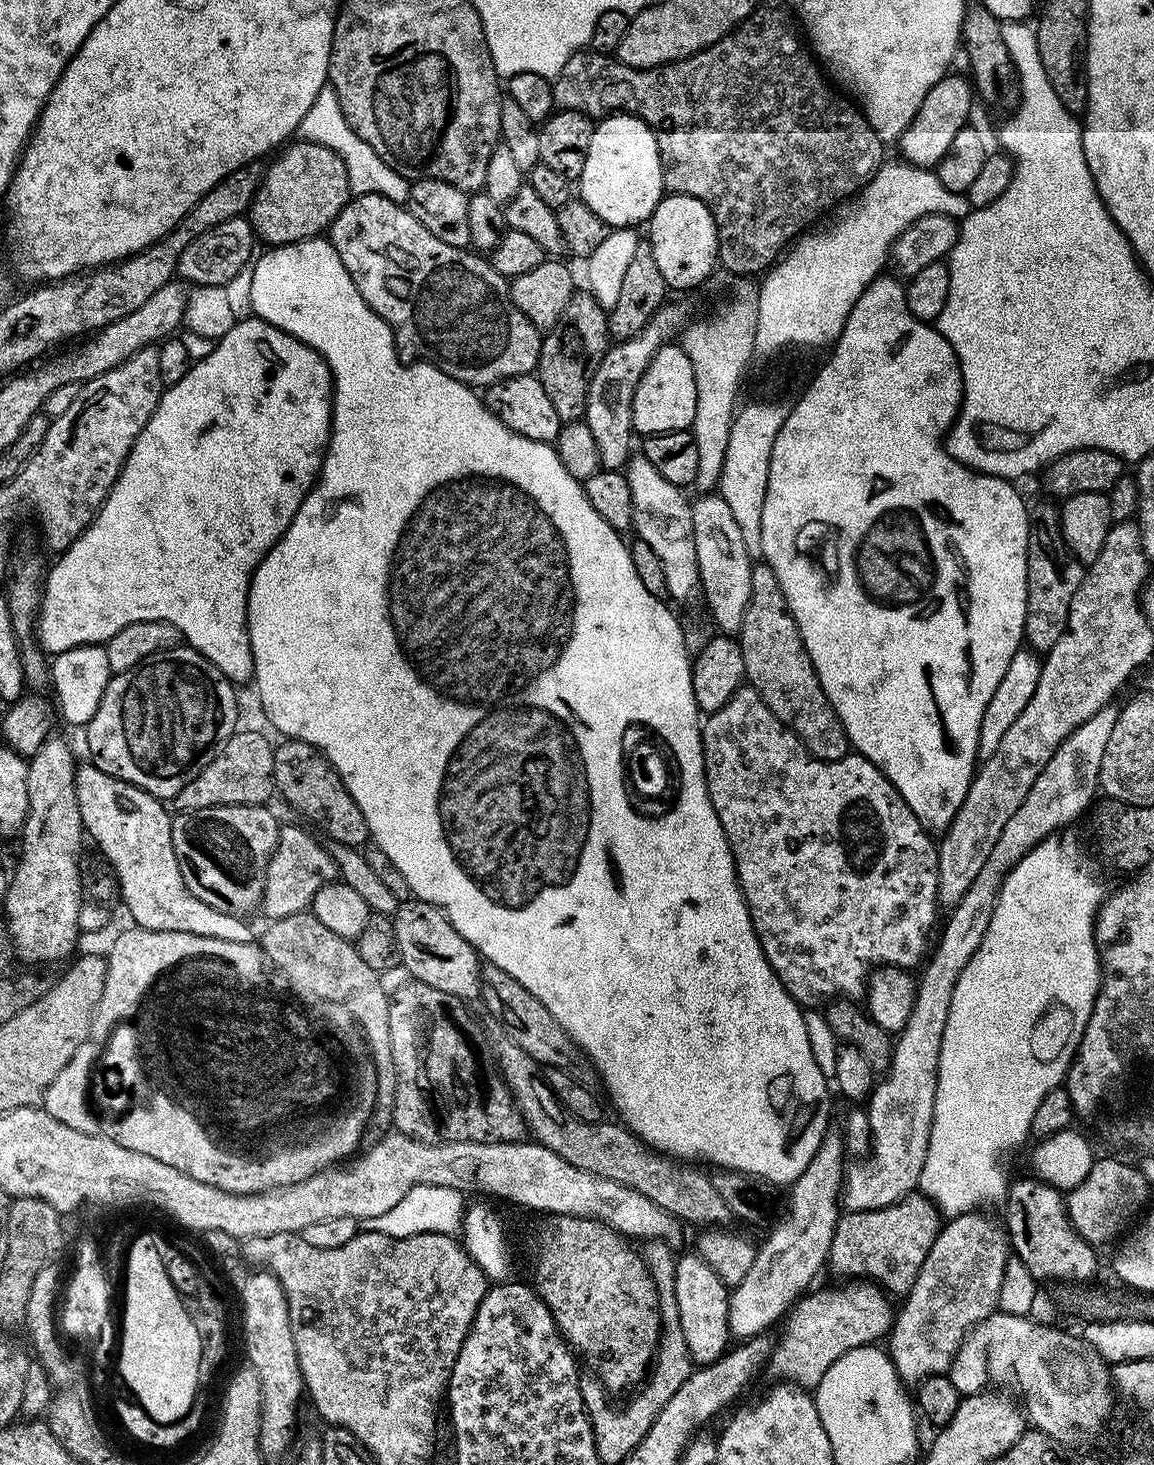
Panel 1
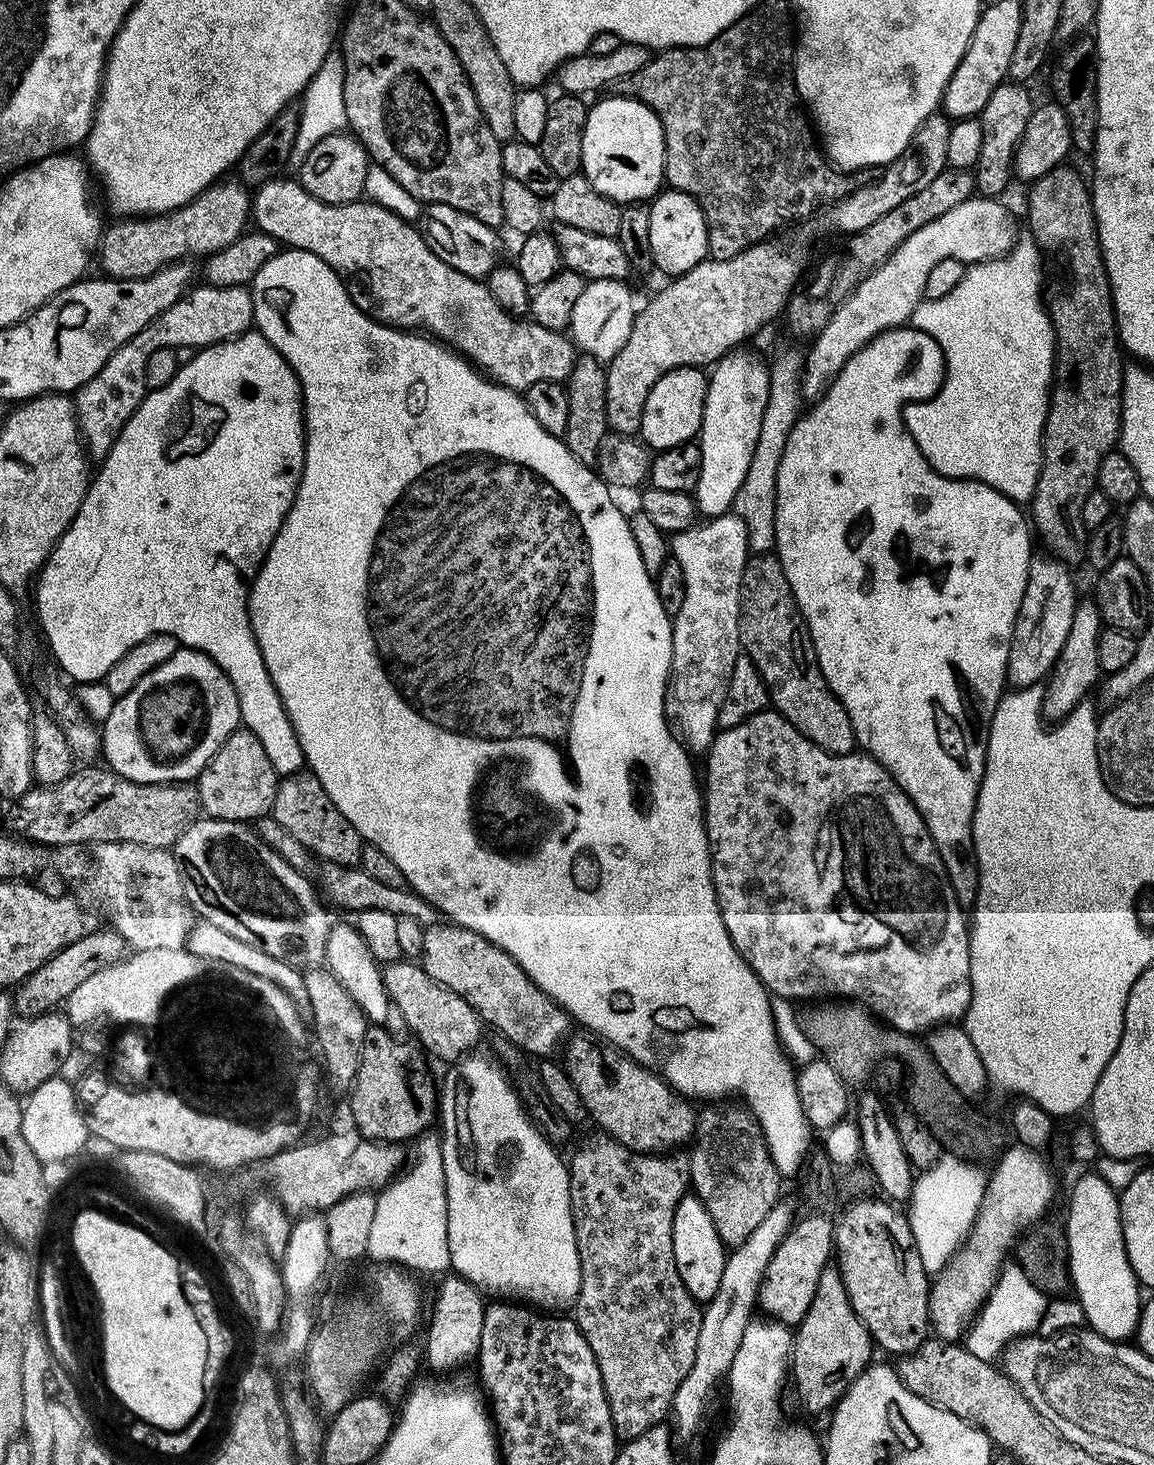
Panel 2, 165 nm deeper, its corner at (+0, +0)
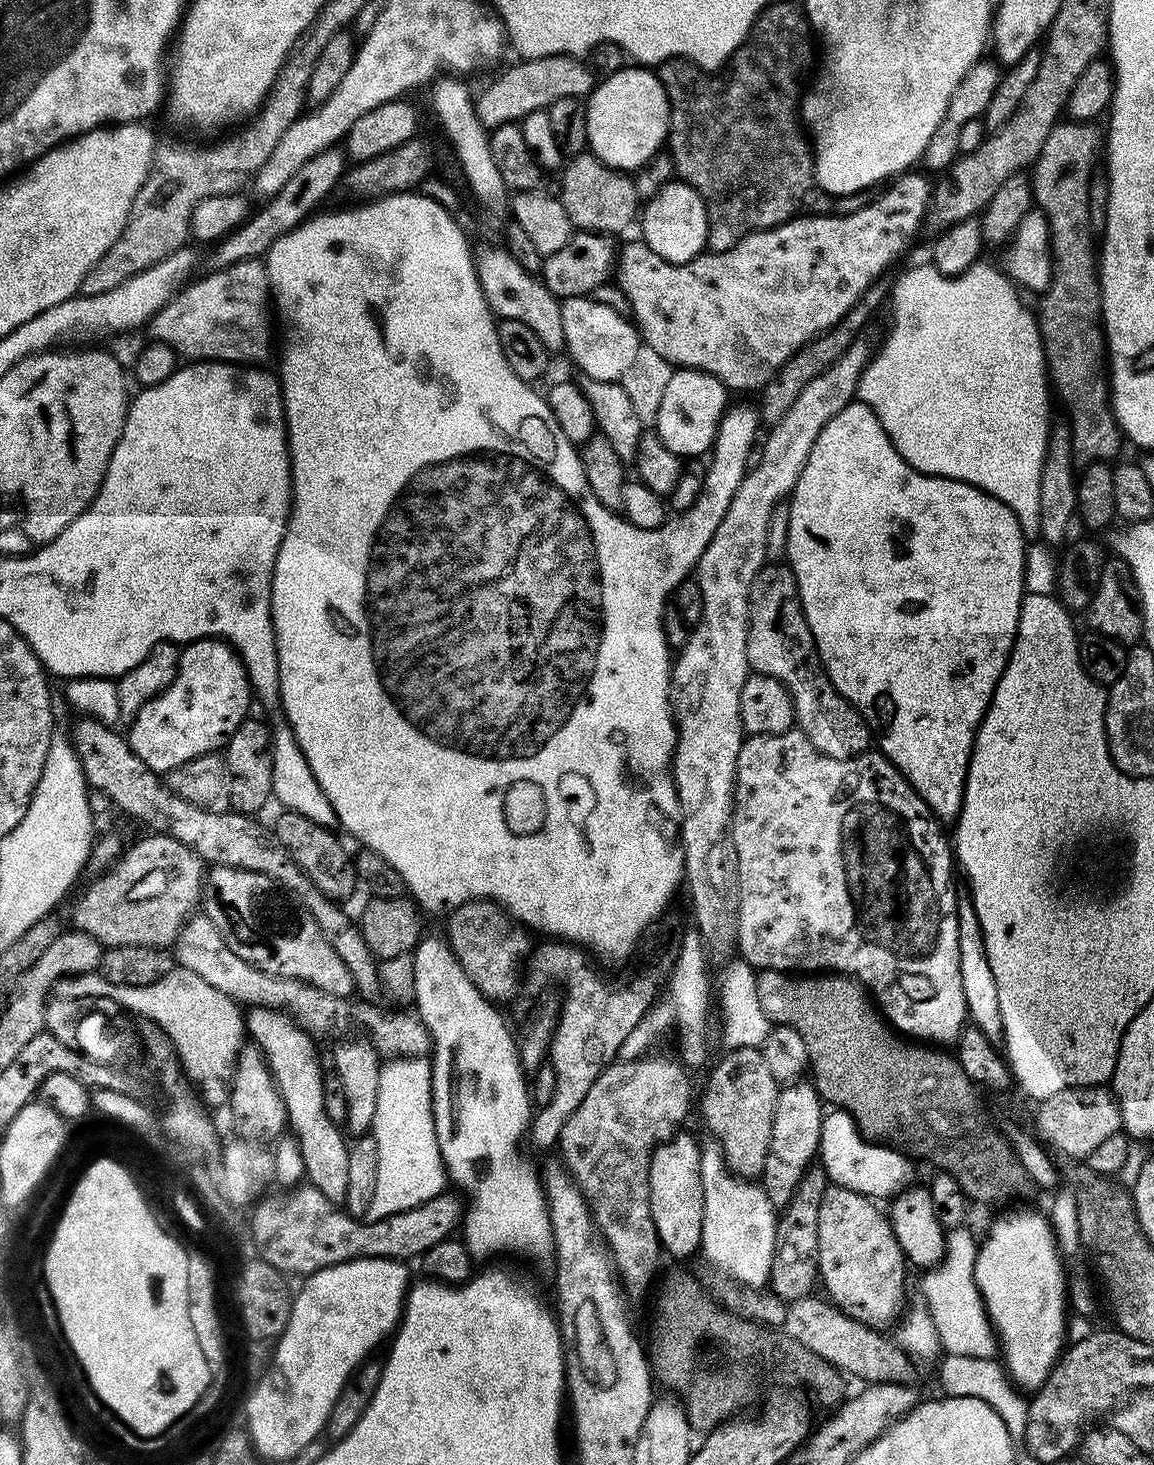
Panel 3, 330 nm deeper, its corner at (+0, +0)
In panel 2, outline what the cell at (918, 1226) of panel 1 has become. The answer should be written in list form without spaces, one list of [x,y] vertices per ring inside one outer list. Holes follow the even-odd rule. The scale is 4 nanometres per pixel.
[[[839,1267],[824,1268],[818,1278],[818,1290],[810,1302],[810,1310],[806,1310],[795,1329],[790,1357],[790,1380],[791,1383],[796,1383],[796,1396],[804,1403],[805,1410],[827,1413],[843,1396],[844,1391],[864,1373],[865,1368],[873,1363],[872,1348],[874,1349],[872,1335],[848,1301],[848,1291],[840,1277]]]

